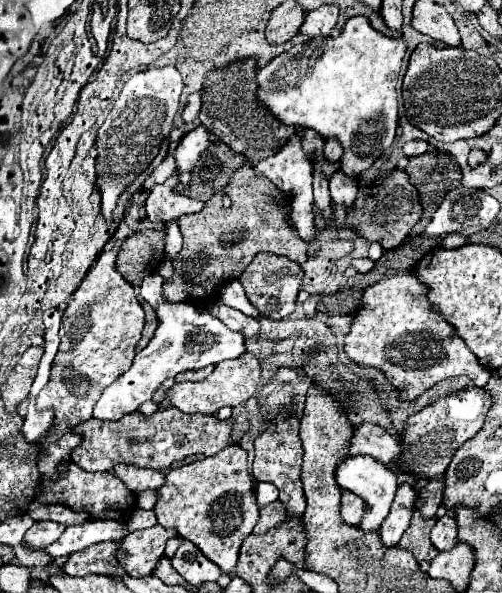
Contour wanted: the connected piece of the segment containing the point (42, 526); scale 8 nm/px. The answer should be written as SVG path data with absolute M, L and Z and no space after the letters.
M38 521L34 523L26 535L24 535L24 543L30 549L44 549L48 545L52 545L64 531L64 525L54 523L54 521Z

